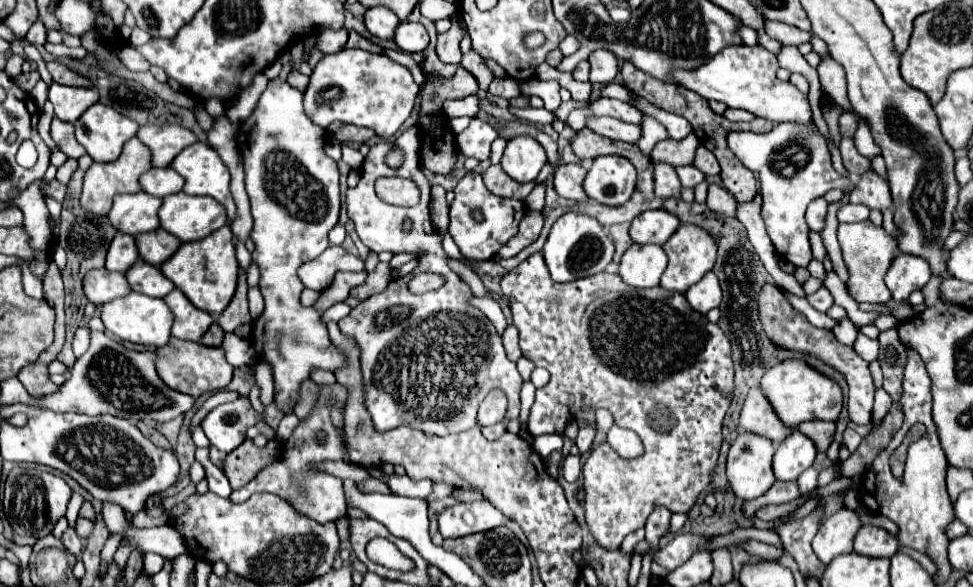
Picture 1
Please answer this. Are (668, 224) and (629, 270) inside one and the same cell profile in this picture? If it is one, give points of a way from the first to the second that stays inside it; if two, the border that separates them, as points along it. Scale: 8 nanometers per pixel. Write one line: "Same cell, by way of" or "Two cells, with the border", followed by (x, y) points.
Two cells, with the border (633, 243), (641, 245), (657, 244), (658, 246), (662, 246)

